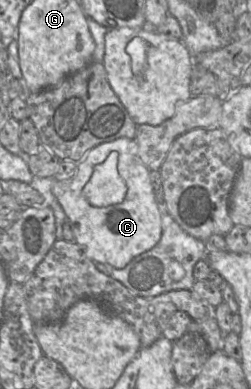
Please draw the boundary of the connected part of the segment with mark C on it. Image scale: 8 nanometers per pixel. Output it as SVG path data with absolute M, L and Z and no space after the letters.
M123 137L91 149L77 163L77 171L71 178L67 180L54 178L52 181L52 193L71 222L74 242L83 248L86 256L94 263L106 263L122 269L132 259L152 249L160 241L162 217L149 174L150 170L138 156L136 141Z

